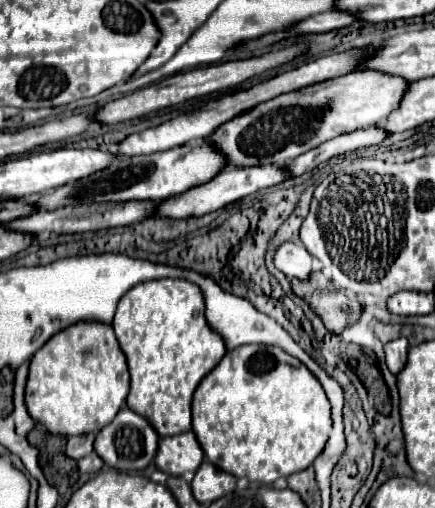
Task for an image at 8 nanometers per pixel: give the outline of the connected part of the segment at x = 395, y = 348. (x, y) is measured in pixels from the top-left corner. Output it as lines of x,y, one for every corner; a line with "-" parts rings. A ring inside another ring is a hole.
395,338
395,340
391,340
391,342
385,344
385,362
387,362
387,368
393,374
401,372
401,368
405,366
407,352
409,352
407,338

